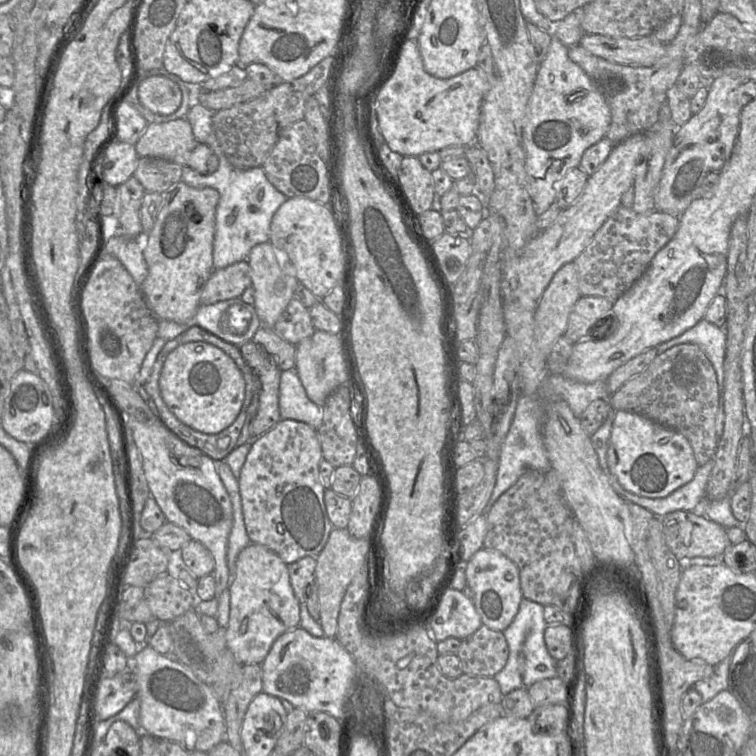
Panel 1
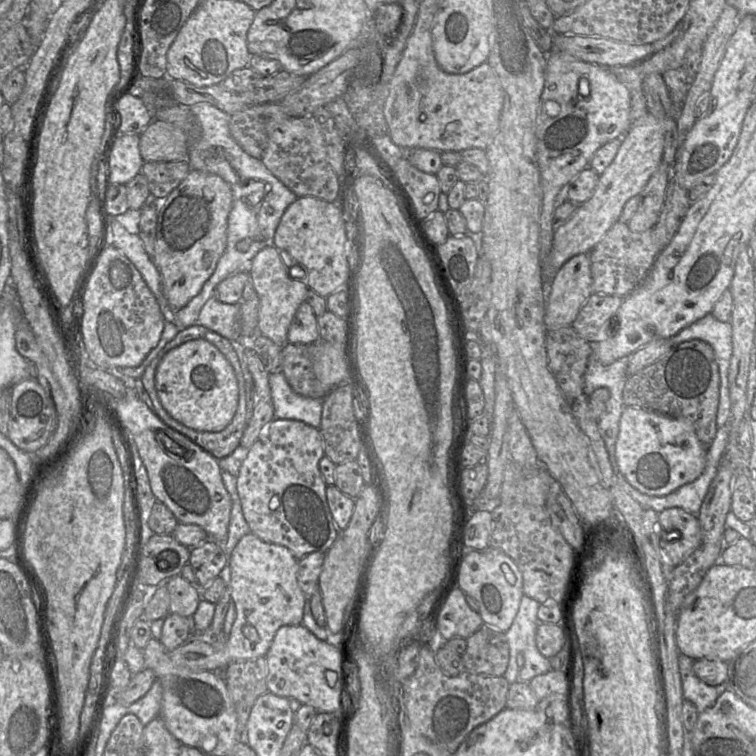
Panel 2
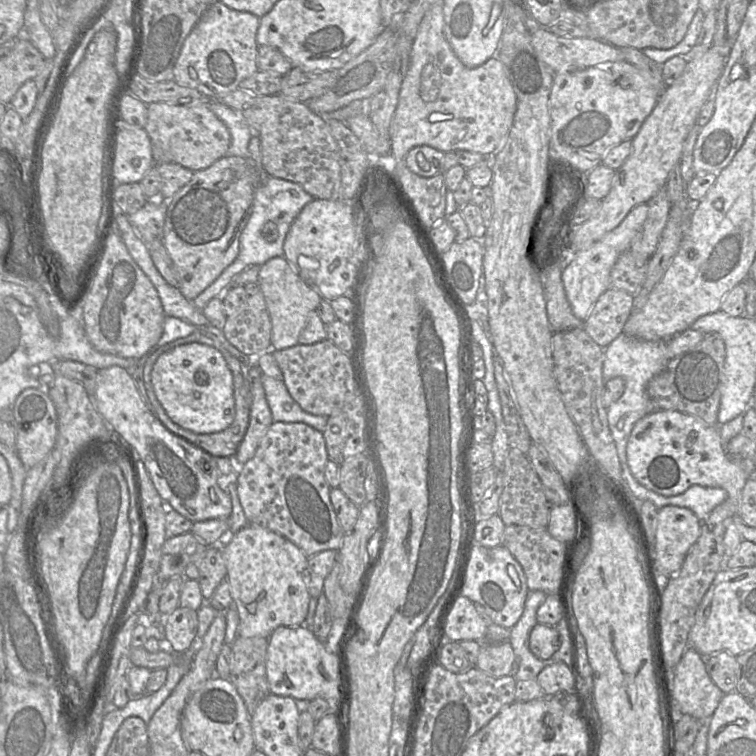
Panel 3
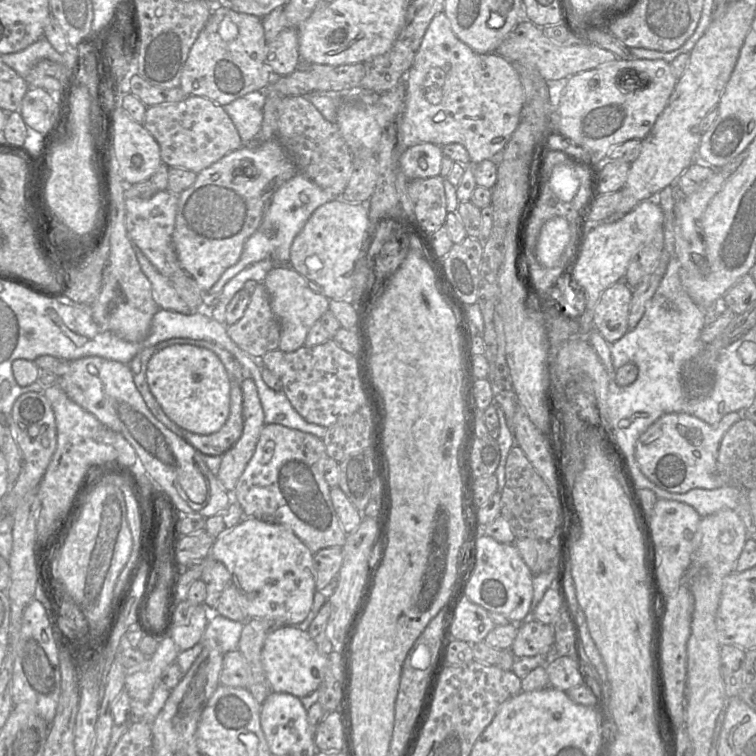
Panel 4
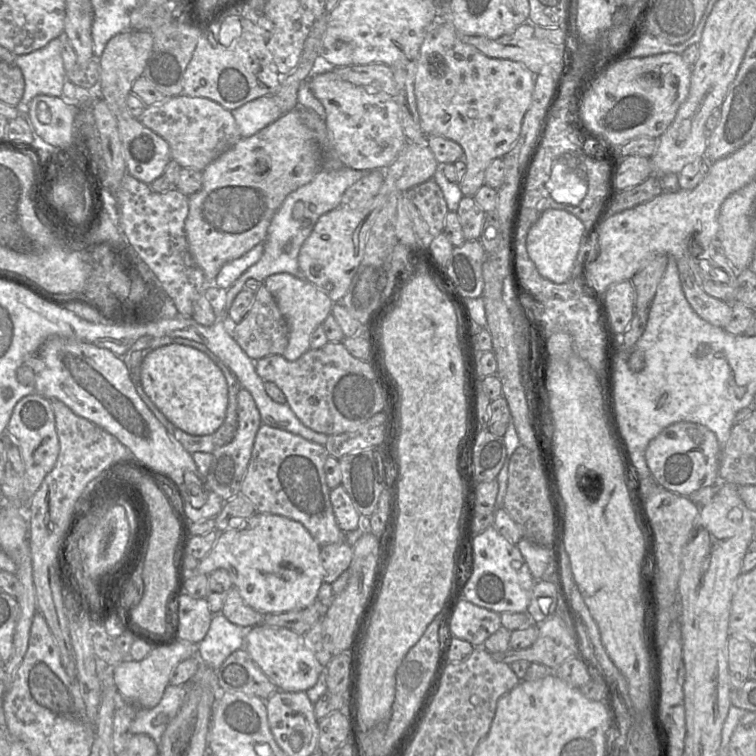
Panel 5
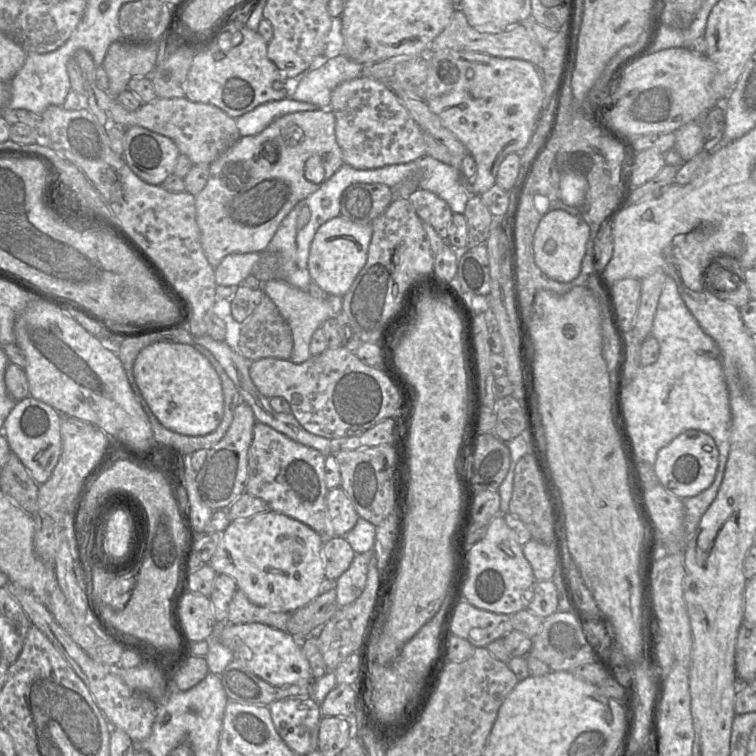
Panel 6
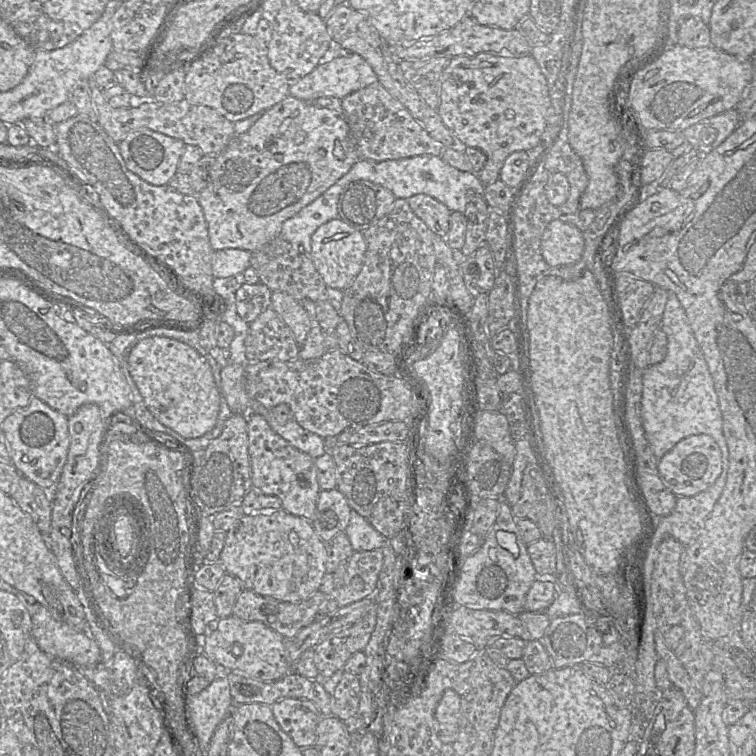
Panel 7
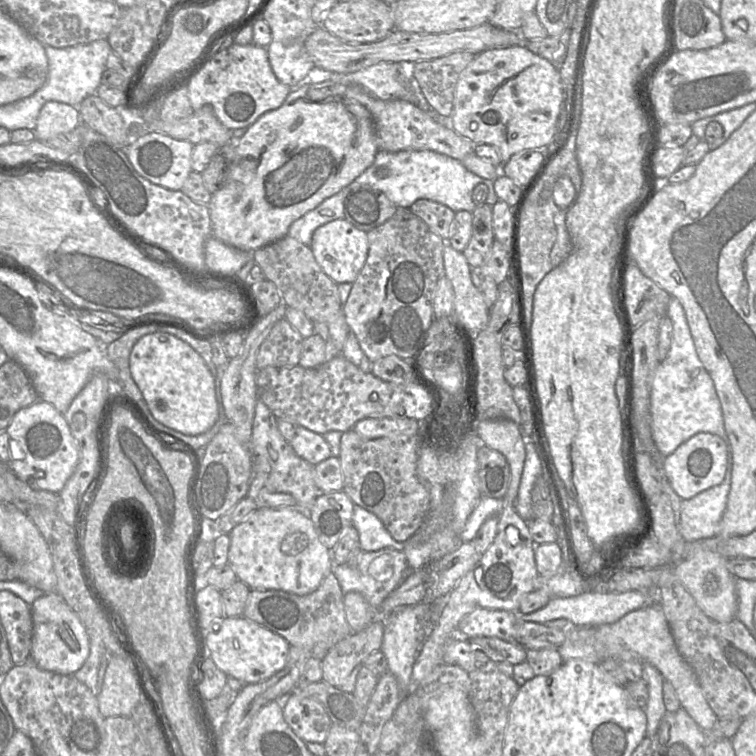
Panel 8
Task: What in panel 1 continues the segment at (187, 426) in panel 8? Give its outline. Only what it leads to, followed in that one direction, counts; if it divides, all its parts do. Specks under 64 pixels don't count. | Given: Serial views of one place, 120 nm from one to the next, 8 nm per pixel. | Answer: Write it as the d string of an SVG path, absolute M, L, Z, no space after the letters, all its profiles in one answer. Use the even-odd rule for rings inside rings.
M188 342L167 356L160 374L161 396L169 410L190 428L217 434L229 427L242 407L246 382L234 360L207 342Z

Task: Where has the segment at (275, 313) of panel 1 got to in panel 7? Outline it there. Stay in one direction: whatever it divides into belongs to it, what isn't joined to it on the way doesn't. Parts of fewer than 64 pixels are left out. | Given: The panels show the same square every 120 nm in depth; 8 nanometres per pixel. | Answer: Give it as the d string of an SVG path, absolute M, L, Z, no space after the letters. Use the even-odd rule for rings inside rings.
M273 291L271 307L290 328L301 348L313 327L313 323L303 308L301 301L294 299L286 293Z

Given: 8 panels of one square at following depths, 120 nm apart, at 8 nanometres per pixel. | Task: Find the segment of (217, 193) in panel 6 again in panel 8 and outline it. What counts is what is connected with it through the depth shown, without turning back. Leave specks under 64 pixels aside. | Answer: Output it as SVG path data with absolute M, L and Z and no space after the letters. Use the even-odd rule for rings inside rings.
M310 85L290 87L291 91L284 103L277 109L268 111L261 115L252 125L247 127L246 133L239 139L233 141L233 159L227 167L227 172L221 187L211 195L208 203L210 220L212 224L212 236L223 243L245 252L253 252L285 236L288 236L290 225L307 212L315 209L325 199L335 195L343 188L351 184L367 168L369 168L379 151L376 144L376 133L373 117L370 111L359 102L348 97L340 99L329 99L327 102L315 103L304 98Z

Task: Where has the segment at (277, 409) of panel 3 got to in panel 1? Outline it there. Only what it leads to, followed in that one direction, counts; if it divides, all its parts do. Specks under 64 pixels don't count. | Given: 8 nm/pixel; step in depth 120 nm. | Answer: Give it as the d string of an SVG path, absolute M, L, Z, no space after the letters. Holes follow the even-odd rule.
M295 369L281 372L279 412L281 419L304 422L316 430L322 423L323 409L308 398Z

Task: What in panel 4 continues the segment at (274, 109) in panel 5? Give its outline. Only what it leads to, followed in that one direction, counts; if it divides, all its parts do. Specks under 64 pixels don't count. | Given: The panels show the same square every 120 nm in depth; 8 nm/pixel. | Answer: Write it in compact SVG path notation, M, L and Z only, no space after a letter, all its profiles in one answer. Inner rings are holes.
M255 91L223 106L233 121L243 145L252 142L261 129L265 91Z

